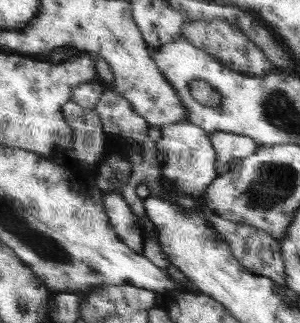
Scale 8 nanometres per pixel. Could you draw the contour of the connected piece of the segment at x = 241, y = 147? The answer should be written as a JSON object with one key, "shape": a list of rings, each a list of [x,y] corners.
{"shape":[[[210,132],[210,141],[216,150],[216,172],[228,173],[234,161],[250,157],[260,146],[254,138],[230,132]]]}

